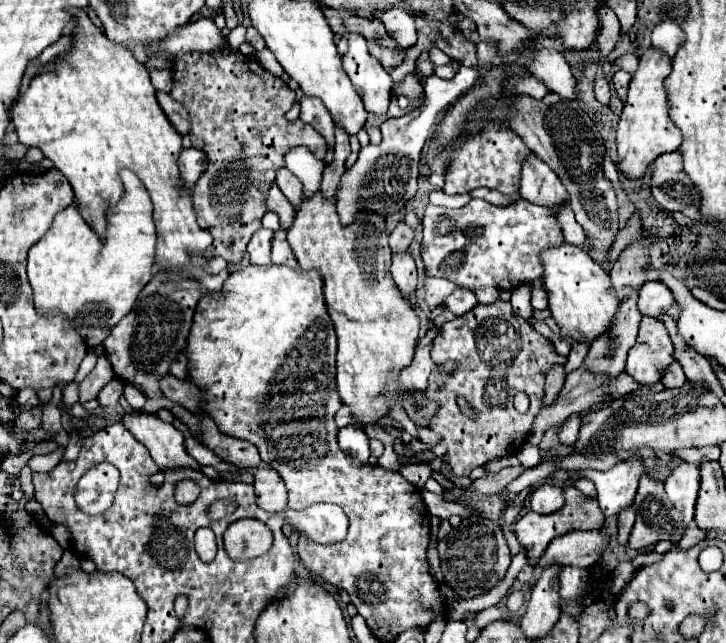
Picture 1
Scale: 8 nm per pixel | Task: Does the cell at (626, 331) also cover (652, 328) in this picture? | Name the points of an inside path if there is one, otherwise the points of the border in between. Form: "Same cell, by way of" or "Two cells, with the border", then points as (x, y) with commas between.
Two cells, with the border (626, 370), (628, 352), (636, 343), (639, 325), (644, 316)

